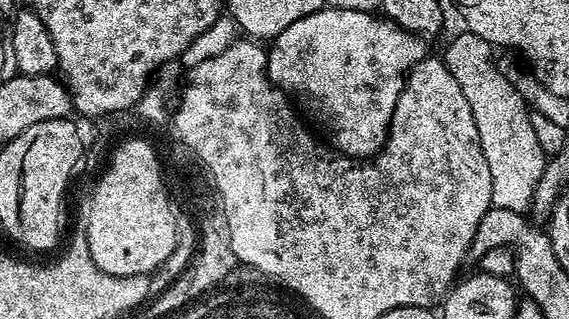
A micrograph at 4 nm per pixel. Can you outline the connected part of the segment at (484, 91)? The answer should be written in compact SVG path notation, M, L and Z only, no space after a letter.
M467 32L454 35L449 40L448 47L442 51L446 68L450 68L450 72L454 72L454 80L458 80L458 84L466 96L466 104L470 104L470 112L474 112L478 140L482 144L482 152L486 156L486 165L490 167L493 206L524 212L531 207L534 188L538 188L538 180L542 180L546 155L538 145L538 136L534 136L534 124L530 124L528 103L514 88L514 84L510 84L510 80L506 80L497 59L495 57L492 59L492 54L494 54L494 47L489 42L482 40L482 36Z

